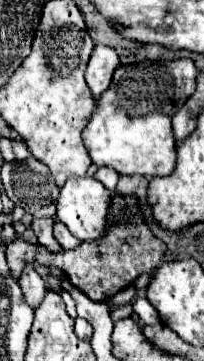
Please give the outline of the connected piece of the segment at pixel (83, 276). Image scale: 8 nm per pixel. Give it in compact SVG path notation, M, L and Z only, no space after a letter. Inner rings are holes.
M114 195L112 199L108 231L102 239L84 241L78 249L62 253L50 253L48 249L42 249L38 245L38 257L42 257L42 265L54 265L62 269L66 277L70 277L70 281L78 285L78 289L82 289L94 301L106 301L114 297L118 291L132 285L140 273L152 273L160 265L164 253L166 245L160 239L156 239L142 221L136 197L122 195Z

